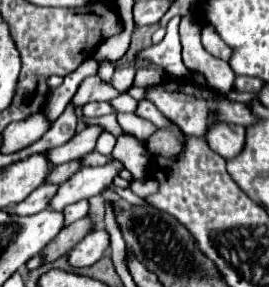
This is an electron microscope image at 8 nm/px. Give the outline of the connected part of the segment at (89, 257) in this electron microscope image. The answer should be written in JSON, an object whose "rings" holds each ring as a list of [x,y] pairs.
{"rings":[[[94,230],[82,238],[76,248],[72,248],[72,254],[68,252],[68,262],[74,268],[84,268],[96,264],[104,254],[104,250],[110,246],[110,236],[106,230]]]}

